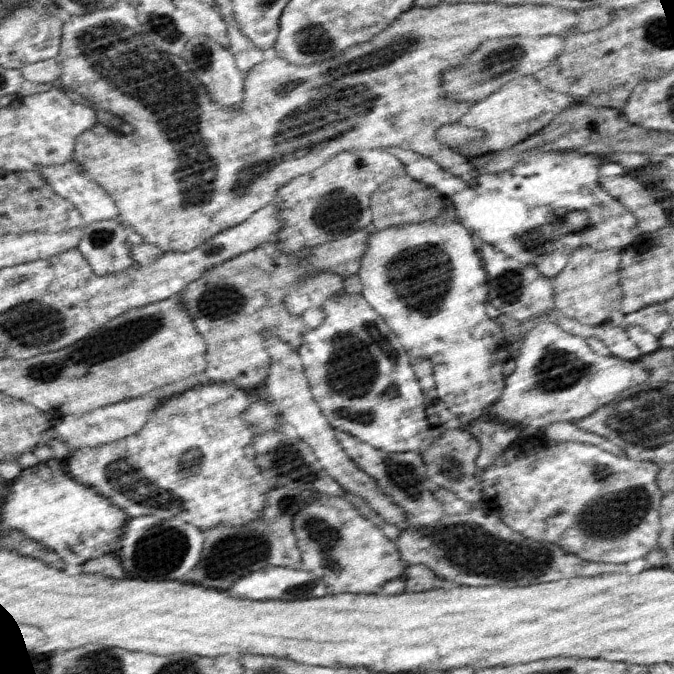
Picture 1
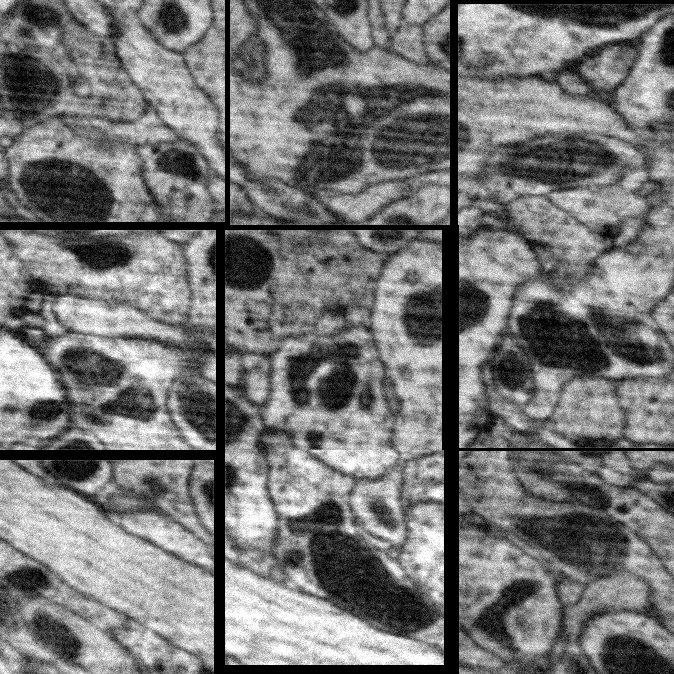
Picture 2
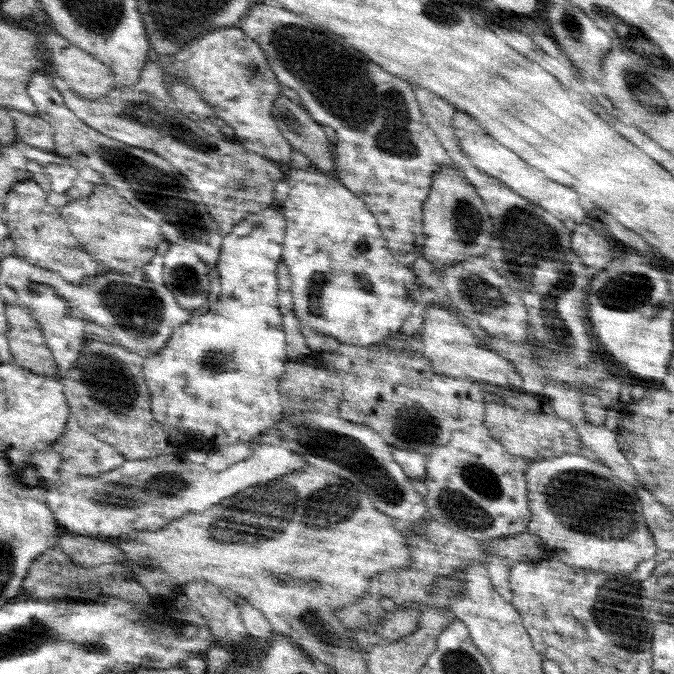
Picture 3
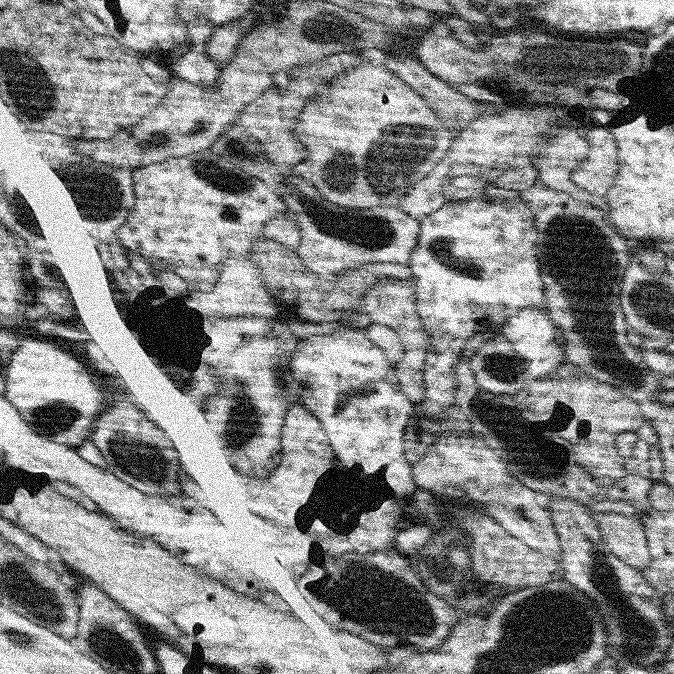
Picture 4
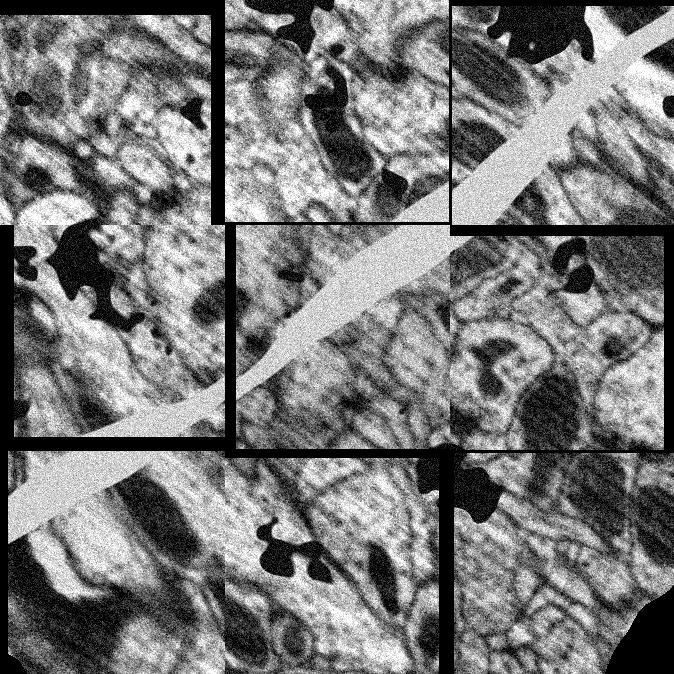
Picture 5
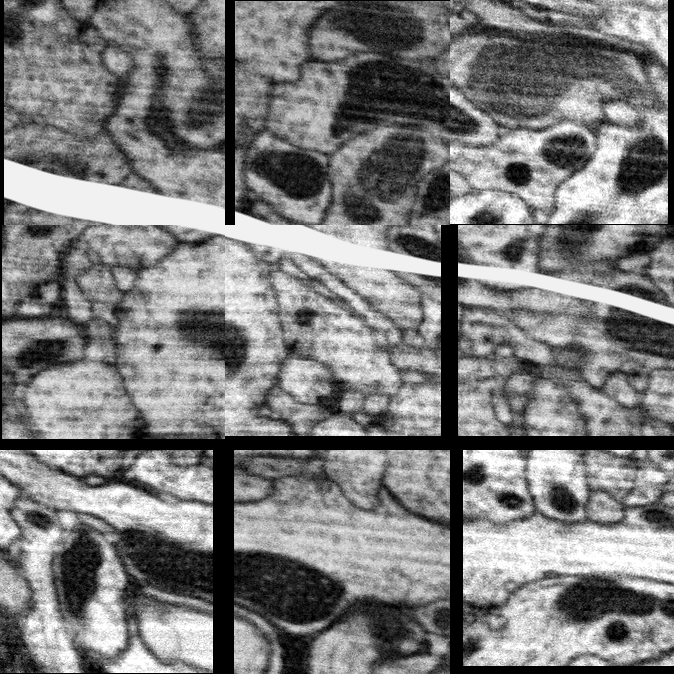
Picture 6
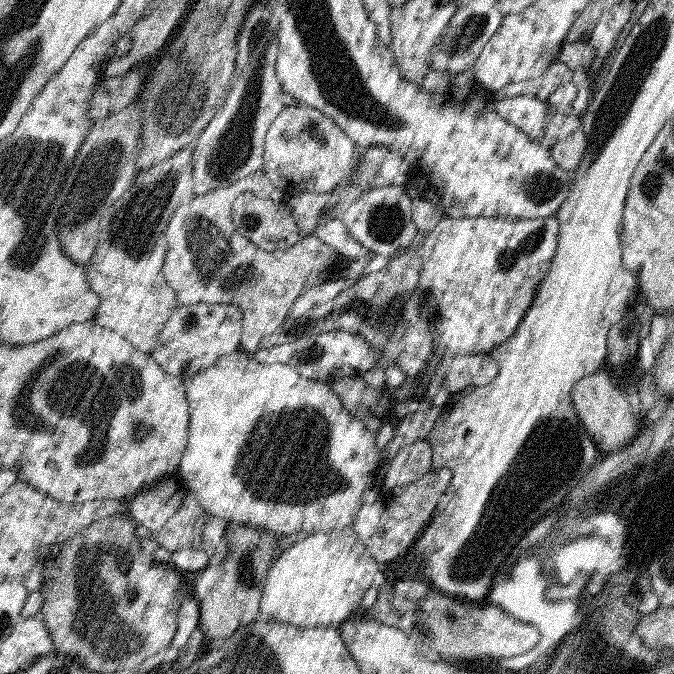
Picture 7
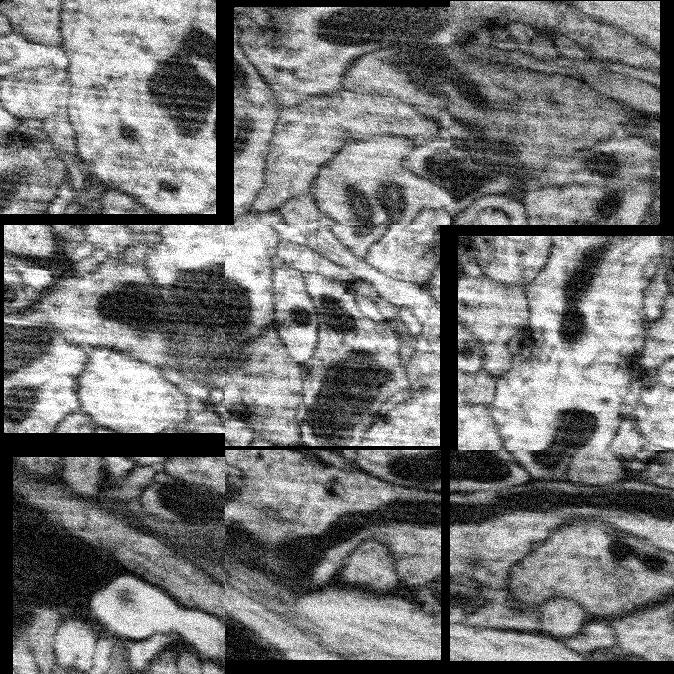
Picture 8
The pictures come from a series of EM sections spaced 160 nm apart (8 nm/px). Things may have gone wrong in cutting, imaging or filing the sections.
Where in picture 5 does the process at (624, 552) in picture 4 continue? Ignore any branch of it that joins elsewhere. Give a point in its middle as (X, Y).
(474, 653)

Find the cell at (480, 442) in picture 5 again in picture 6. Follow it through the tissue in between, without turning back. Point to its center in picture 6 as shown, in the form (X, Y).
(626, 324)

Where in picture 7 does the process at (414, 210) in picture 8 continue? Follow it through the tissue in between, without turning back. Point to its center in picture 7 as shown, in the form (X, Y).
(207, 261)

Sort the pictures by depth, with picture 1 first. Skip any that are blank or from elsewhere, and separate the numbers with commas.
1, 2, 3, 4, 5, 6, 7, 8

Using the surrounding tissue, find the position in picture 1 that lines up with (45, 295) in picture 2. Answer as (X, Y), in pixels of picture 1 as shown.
(62, 418)

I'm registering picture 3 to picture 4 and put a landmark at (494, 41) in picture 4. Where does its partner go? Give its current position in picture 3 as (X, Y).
(157, 610)

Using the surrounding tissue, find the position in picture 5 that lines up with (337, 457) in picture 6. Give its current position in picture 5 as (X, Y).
(286, 434)

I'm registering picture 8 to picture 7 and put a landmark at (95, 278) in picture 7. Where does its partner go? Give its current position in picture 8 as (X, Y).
(317, 96)

